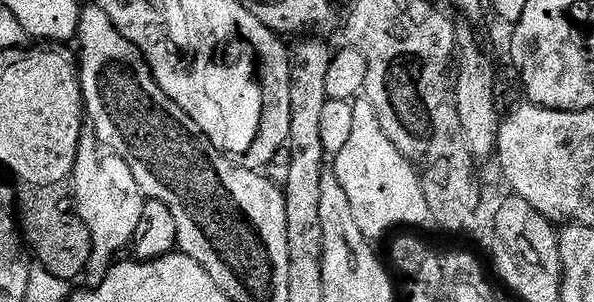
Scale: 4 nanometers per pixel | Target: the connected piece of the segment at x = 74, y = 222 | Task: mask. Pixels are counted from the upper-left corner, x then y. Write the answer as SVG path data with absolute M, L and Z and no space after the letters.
M66 183L41 184L37 191L28 192L31 193L21 200L21 232L26 243L35 247L38 263L53 275L68 282L74 281L74 276L82 273L91 259L91 235L75 211L72 189Z

